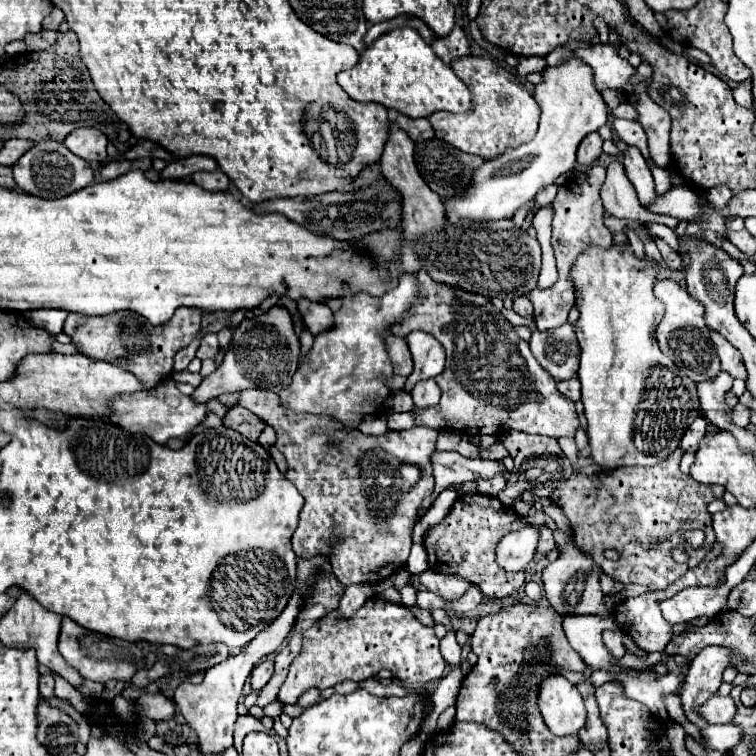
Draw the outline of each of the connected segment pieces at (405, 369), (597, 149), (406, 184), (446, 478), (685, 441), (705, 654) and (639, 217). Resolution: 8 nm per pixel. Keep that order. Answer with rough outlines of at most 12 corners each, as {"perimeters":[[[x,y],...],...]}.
{"perimeters":[[[403,337],[385,339],[387,353],[395,363],[395,375],[413,373],[413,357]],[[589,133],[579,145],[577,163],[595,163],[603,139]],[[393,121],[381,169],[403,197],[405,239],[445,227],[445,209]],[[433,451],[433,495],[415,523],[449,485],[491,479],[497,461],[467,459],[457,451]],[[697,417],[685,431],[679,447],[697,451],[705,437],[707,421]],[[707,645],[689,663],[681,685],[685,715],[699,729],[707,723],[693,713],[717,693],[733,649]],[[617,159],[601,187],[605,215],[656,222],[672,229],[676,218],[641,209]]]}

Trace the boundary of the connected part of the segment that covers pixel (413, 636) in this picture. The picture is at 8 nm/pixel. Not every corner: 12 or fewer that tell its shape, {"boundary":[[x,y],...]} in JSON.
{"boundary":[[377,597],[303,635],[279,689],[363,681],[389,669],[406,688],[439,681],[433,627]]}

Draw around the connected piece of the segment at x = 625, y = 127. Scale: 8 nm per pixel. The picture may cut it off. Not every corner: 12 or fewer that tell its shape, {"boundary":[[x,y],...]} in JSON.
{"boundary":[[613,119],[613,131],[627,145],[649,157],[641,123]]}

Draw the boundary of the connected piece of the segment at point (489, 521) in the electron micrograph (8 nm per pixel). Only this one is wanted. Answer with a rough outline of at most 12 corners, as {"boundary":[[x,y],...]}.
{"boundary":[[463,495],[425,535],[429,567],[501,599],[519,589],[493,563],[510,531],[553,531],[517,515],[497,497]]}

